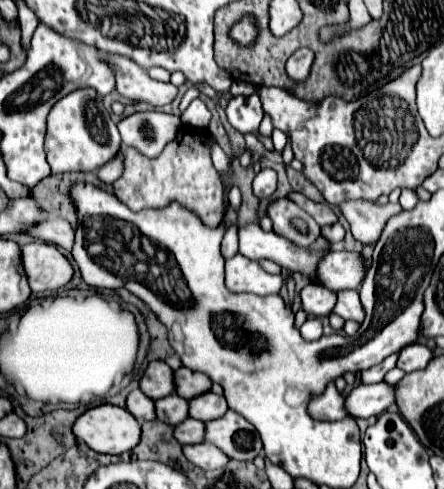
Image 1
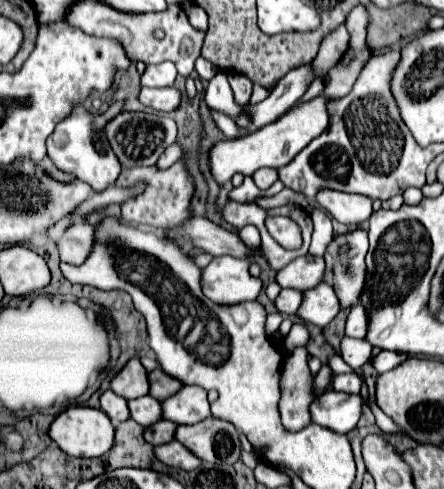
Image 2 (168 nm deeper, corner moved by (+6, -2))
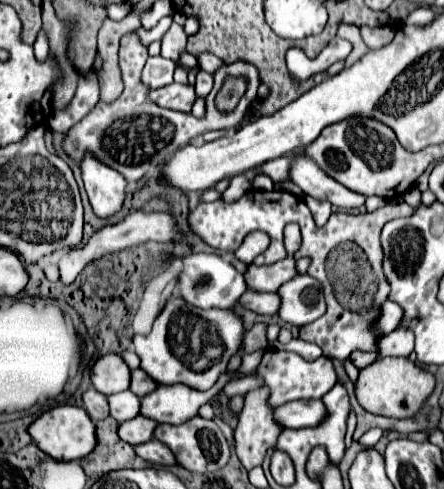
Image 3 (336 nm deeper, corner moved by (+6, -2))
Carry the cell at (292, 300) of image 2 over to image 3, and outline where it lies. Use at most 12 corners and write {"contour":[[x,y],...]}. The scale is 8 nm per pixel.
{"contour":[[246,290],[240,302],[258,314],[278,314],[278,294]]}

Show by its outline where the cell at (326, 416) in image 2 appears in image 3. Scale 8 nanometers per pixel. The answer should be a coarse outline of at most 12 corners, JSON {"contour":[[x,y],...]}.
{"contour":[[322,400],[276,408],[284,428],[314,428],[326,418]]}

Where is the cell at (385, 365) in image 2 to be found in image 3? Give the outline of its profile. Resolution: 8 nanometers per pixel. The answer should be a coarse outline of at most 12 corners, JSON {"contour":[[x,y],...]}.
{"contour":[[352,352],[358,370],[374,364],[378,352]]}

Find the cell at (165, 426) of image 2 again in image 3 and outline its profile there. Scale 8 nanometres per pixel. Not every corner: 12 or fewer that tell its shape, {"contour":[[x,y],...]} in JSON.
{"contour":[[146,416],[122,422],[118,436],[128,444],[154,438],[154,420]]}

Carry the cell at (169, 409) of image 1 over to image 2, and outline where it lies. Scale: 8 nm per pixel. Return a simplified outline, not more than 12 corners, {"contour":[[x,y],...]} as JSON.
{"contour":[[152,396],[128,400],[130,418],[150,426],[162,418]]}

